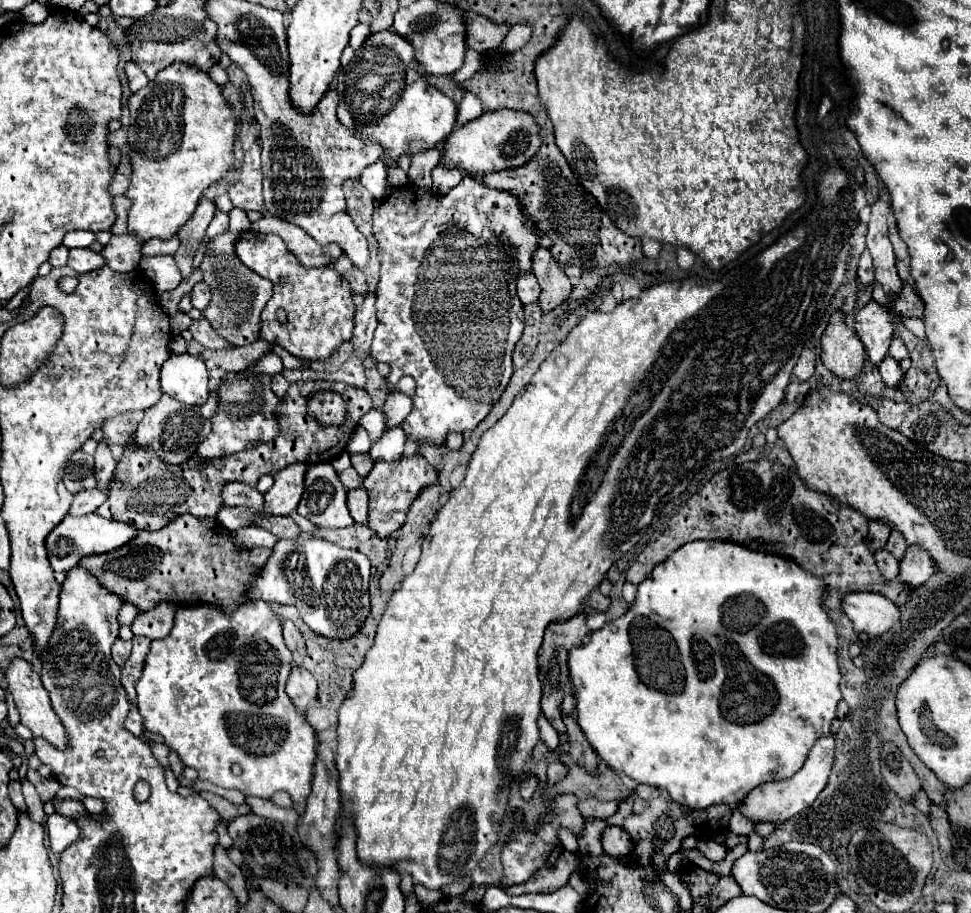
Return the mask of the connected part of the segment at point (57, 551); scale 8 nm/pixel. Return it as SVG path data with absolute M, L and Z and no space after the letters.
M66 514L62 524L58 524L58 528L54 528L50 532L50 536L46 536L48 560L50 560L50 566L52 566L54 572L66 572L72 566L76 566L84 556L116 550L122 544L126 544L128 540L132 540L134 536L136 536L136 528L122 524L122 522L106 520L98 514L90 514L90 516L70 516L70 514Z

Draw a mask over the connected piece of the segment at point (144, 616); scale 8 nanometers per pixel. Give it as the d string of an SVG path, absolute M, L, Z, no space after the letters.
M162 602L156 608L152 608L150 612L140 612L134 618L134 622L130 624L132 632L138 636L146 636L150 640L158 640L158 638L168 636L170 628L172 628L172 620L174 620L172 610L176 610L176 606L174 608L172 606L174 604Z

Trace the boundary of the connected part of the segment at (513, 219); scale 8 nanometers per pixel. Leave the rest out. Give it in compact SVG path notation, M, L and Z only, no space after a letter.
M468 174L444 196L410 182L390 188L388 198L374 210L372 232L380 244L382 272L376 286L378 326L370 354L376 362L392 366L390 384L396 384L404 374L416 380L414 406L402 428L416 442L440 446L450 430L472 432L498 402L514 372L512 350L524 330L516 284L520 274L532 270L532 252L538 250L544 234L516 196L490 188Z

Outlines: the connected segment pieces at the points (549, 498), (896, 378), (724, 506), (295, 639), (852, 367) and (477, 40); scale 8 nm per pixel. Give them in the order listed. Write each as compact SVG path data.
M830 152L826 156L822 156L824 164L826 164L826 170L820 174L816 172L814 174L814 182L816 182L816 202L814 202L814 210L810 212L806 224L802 226L802 220L798 224L794 224L786 234L782 234L774 244L766 246L762 252L758 252L754 258L746 260L742 266L736 266L734 270L726 272L720 280L716 282L710 282L706 280L704 276L698 276L698 274L692 274L684 280L672 280L672 282L662 282L662 284L652 284L648 288L642 290L642 294L638 298L630 298L630 300L622 300L612 312L600 312L600 310L594 310L594 312L588 312L566 336L566 340L562 340L562 344L558 348L554 348L550 352L550 356L540 364L538 372L532 376L530 384L514 398L512 406L508 408L508 412L490 428L482 434L480 438L480 444L476 448L476 452L472 454L472 460L470 460L470 466L468 466L468 472L466 472L466 478L464 482L460 484L460 488L454 488L450 492L450 500L446 502L446 506L442 506L436 514L436 520L430 524L430 532L424 536L424 542L422 542L422 556L420 556L420 562L416 564L414 572L408 574L402 582L402 588L396 590L392 594L392 600L388 602L388 608L378 624L378 630L376 630L376 638L374 638L374 644L370 646L370 650L366 652L366 660L364 664L354 672L354 690L352 690L352 696L346 698L338 710L338 750L336 750L336 768L340 772L340 818L336 820L336 834L340 836L342 832L342 824L344 824L344 818L348 814L352 814L352 828L356 832L356 854L358 854L358 860L368 866L368 868L380 868L380 866L386 866L386 868L392 868L400 878L402 876L412 876L414 884L422 884L424 888L428 890L440 890L442 886L446 884L452 884L454 878L464 878L464 876L470 876L482 862L484 862L484 856L490 848L496 846L498 842L498 832L500 832L500 824L508 812L508 800L510 800L510 788L514 786L514 782L520 782L520 778L526 774L524 770L524 764L532 758L532 750L534 746L540 742L540 734L538 734L538 726L536 726L536 718L540 714L540 698L542 698L542 684L538 680L538 648L542 644L542 636L544 636L544 630L546 626L552 622L552 620L566 620L574 614L578 614L582 610L582 602L584 598L590 594L592 588L596 588L604 574L608 572L608 568L618 560L622 558L622 554L626 550L630 550L634 544L638 544L642 540L642 536L646 534L646 530L656 522L658 514L662 512L662 508L666 506L668 500L676 498L678 494L682 494L688 486L688 482L710 462L714 460L722 460L722 458L728 458L736 452L740 452L746 444L746 436L748 436L748 430L758 422L762 420L768 412L772 412L782 400L784 400L784 392L786 392L786 386L790 384L790 376L792 376L792 368L794 364L798 362L798 356L804 348L804 344L808 342L808 338L812 338L816 326L820 324L822 316L826 314L828 306L830 306L830 300L832 296L840 290L840 286L844 286L848 280L846 280L846 270L848 270L848 256L850 256L850 234L854 232L854 228L858 226L858 212L868 204L866 200L866 192L864 192L864 186L858 184L852 176L848 176L848 172L830 158Z
M886 356L886 358L880 362L878 370L880 370L882 382L886 384L886 388L892 388L892 390L894 390L894 388L898 388L898 386L904 382L904 372L902 372L900 364L898 364L896 360L892 360L890 356Z
M744 462L716 472L714 478L670 518L668 528L640 552L626 572L626 580L640 584L656 564L664 562L674 550L692 540L734 540L750 550L794 560L798 566L824 580L824 606L828 610L842 610L842 596L846 596L846 592L880 592L894 602L906 602L916 592L914 588L906 588L900 580L896 580L894 588L894 584L878 572L874 554L866 544L868 518L836 498L806 488L804 482L780 462Z
M282 620L282 630L284 630L286 646L288 646L292 652L296 652L296 654L304 654L304 652L306 652L304 638L302 638L302 634L298 632L298 628L292 624L292 620Z
M834 312L830 324L822 334L822 354L824 366L836 374L840 380L856 380L866 362L866 352L860 338L844 324L844 316Z
M466 12L466 22L468 22L468 36L466 36L468 48L474 48L480 54L500 48L502 40L510 30L510 26L494 24L474 12Z

